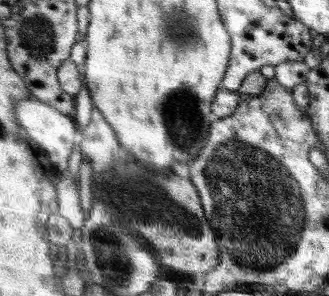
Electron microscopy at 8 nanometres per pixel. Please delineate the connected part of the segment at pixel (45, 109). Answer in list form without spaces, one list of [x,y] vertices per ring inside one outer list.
[[[34,96],[30,97],[30,99],[21,100],[17,104],[16,110],[18,122],[28,130],[32,138],[36,142],[40,142],[40,146],[52,150],[52,162],[58,164],[58,170],[61,172],[68,171],[70,156],[74,154],[76,146],[84,139],[83,131],[80,130],[75,118],[64,114],[50,103]]]

